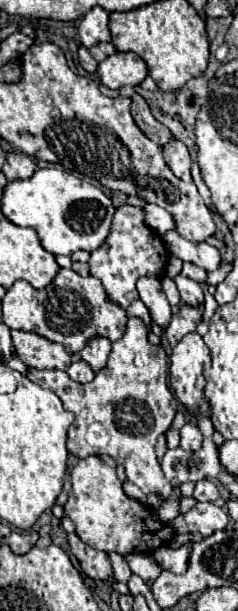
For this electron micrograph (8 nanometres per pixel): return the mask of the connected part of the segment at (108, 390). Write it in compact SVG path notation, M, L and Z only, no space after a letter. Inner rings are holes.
M128 317L128 325L126 325L126 331L124 331L124 337L118 339L116 343L112 343L112 353L110 353L110 359L108 359L108 365L104 369L100 369L96 373L96 377L82 385L82 383L76 383L72 381L72 377L68 377L66 371L60 371L60 369L50 369L50 371L42 371L42 369L32 369L28 367L26 371L26 377L50 391L54 391L60 401L64 403L64 409L74 413L76 419L74 423L70 425L68 429L68 451L76 457L88 457L88 455L108 455L112 459L118 461L118 465L122 465L126 469L126 477L130 483L134 483L136 487L140 487L146 495L158 495L162 501L168 501L172 497L172 485L170 481L164 477L162 469L160 469L160 463L156 459L156 439L168 431L168 427L172 425L172 419L176 415L176 409L178 409L178 401L174 397L174 393L170 391L168 387L168 357L166 357L166 351L162 345L152 345L148 341L148 325L140 319L140 317ZM96 421L102 421L104 429L108 431L108 445L104 447L94 447L88 443L86 439L86 433L88 433L88 427Z

